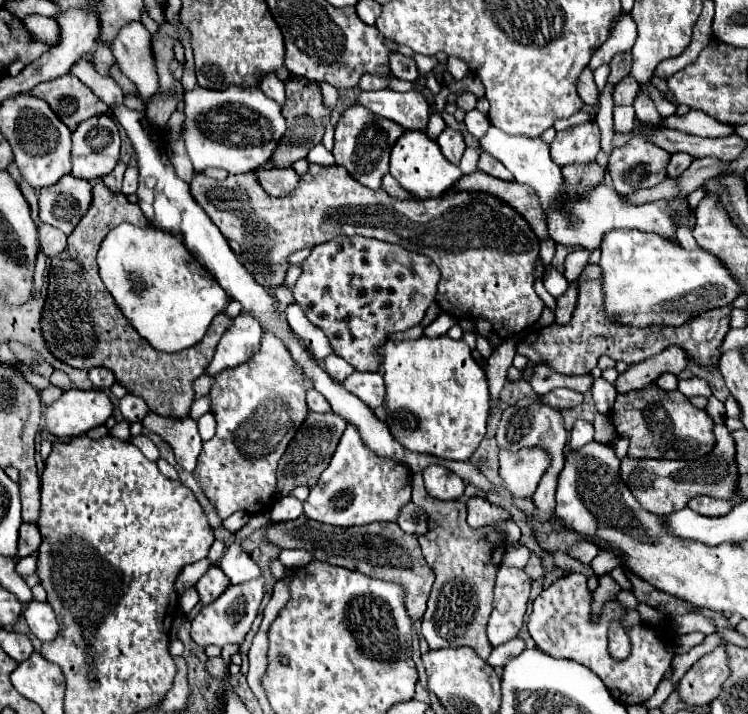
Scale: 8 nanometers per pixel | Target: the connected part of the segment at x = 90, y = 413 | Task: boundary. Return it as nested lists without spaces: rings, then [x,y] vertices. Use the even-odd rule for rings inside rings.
[[[72,388],[64,392],[54,404],[46,408],[46,428],[56,438],[70,438],[70,436],[82,436],[90,428],[104,424],[114,412],[114,406],[104,390],[78,390]]]

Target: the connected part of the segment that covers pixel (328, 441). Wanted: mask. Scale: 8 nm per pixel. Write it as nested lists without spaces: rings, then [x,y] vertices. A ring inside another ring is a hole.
[[[310,412],[308,414],[308,418],[304,420],[304,424],[298,428],[296,436],[288,444],[286,454],[278,462],[278,472],[276,472],[276,478],[278,478],[276,496],[278,496],[278,500],[282,496],[288,496],[296,486],[312,488],[318,482],[318,476],[330,464],[330,458],[332,458],[332,454],[340,442],[344,428],[346,428],[346,420],[334,412],[328,412],[328,414]]]

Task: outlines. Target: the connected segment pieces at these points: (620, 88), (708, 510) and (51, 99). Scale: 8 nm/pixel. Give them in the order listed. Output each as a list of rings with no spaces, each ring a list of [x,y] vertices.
[[[626,76],[624,80],[618,82],[614,90],[614,104],[632,104],[636,94],[638,94],[638,82],[634,80],[634,76]]]
[[[696,496],[688,504],[694,512],[702,516],[724,516],[726,512],[732,510],[730,500],[718,500],[718,498],[708,498],[708,496]]]
[[[72,74],[42,82],[34,86],[30,94],[44,100],[70,130],[76,130],[76,124],[90,116],[108,112],[108,106],[102,104],[102,100],[98,100],[98,96],[94,96],[94,92],[90,92],[90,88]]]

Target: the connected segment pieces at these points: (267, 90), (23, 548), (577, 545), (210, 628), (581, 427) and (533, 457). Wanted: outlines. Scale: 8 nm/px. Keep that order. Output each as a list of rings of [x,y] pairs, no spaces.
[[[268,72],[266,76],[262,76],[262,80],[260,80],[260,90],[262,90],[266,96],[270,96],[272,100],[276,100],[278,104],[284,104],[284,102],[286,102],[284,82],[278,80],[276,74],[270,74],[270,72]]]
[[[22,522],[20,526],[20,542],[18,542],[18,558],[24,558],[24,556],[30,556],[38,550],[40,546],[40,530],[36,528],[36,524],[26,524]]]
[[[580,540],[580,542],[574,542],[570,548],[568,548],[568,556],[580,560],[582,564],[588,564],[596,554],[598,554],[598,546],[586,542],[586,540]]]
[[[258,576],[250,582],[228,586],[218,600],[214,600],[208,606],[202,606],[202,610],[196,614],[196,618],[192,620],[190,638],[202,648],[206,648],[210,644],[214,644],[214,646],[242,644],[252,622],[254,622],[254,618],[256,618],[262,596],[264,596],[264,578],[262,576]]]
[[[576,420],[574,428],[570,432],[570,446],[576,450],[576,448],[582,448],[584,444],[588,444],[592,440],[594,440],[594,426],[586,420]]]
[[[500,448],[498,464],[502,488],[516,498],[532,498],[550,458],[540,448],[522,448],[518,452]]]

